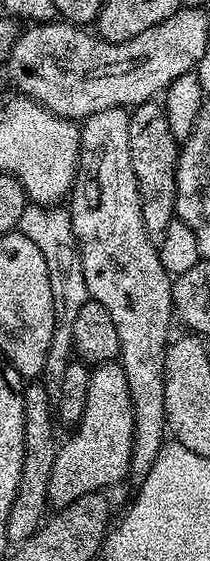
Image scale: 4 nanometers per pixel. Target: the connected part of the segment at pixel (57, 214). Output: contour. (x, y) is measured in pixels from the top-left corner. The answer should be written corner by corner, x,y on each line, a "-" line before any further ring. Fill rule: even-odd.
28,204
27,209
21,211
17,229
18,232
25,235
25,239
30,239
41,250
41,256
45,258
45,267
49,267
49,287
53,291
55,330
53,331
53,343
49,343
49,355
45,359
41,384
47,388
47,394
55,399
59,395
61,375
65,375
67,362
73,357
71,328
77,319
77,311
81,311
81,307
85,307
89,299
85,287
85,267
81,267
79,244
73,235
70,208

